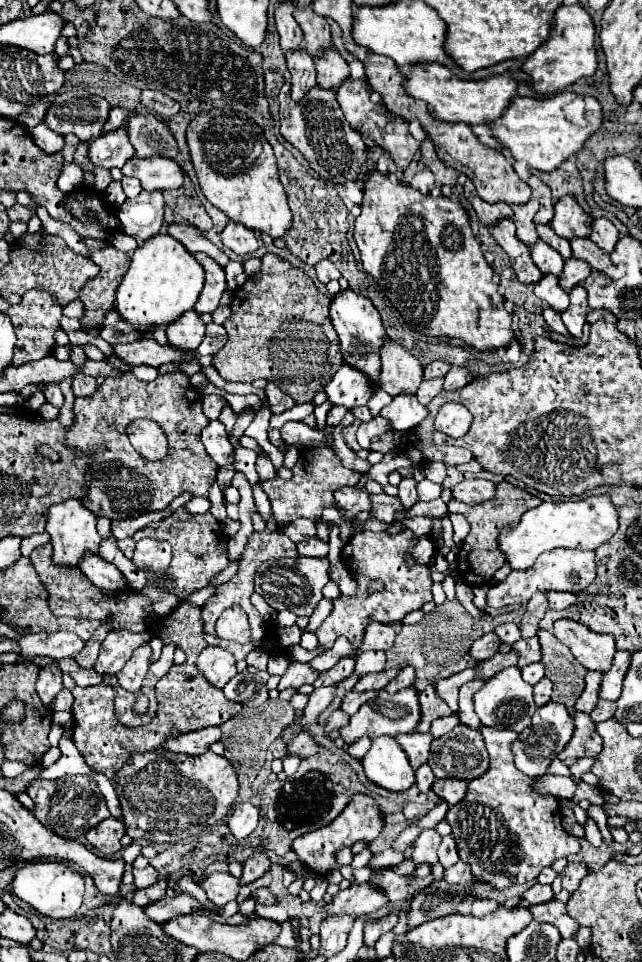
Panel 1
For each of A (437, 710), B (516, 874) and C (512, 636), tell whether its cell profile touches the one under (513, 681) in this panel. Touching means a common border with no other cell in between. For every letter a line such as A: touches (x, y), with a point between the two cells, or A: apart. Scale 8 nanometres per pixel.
A: apart
B: touches (499, 729)
C: apart

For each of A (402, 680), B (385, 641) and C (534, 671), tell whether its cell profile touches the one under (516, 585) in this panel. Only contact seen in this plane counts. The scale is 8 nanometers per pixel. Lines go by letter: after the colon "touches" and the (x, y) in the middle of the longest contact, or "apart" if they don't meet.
A: apart
B: apart
C: apart

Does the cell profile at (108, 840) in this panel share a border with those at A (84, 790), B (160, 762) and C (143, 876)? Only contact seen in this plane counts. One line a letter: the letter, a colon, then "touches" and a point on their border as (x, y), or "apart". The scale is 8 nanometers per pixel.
A: touches (96, 825)
B: touches (124, 826)
C: apart

